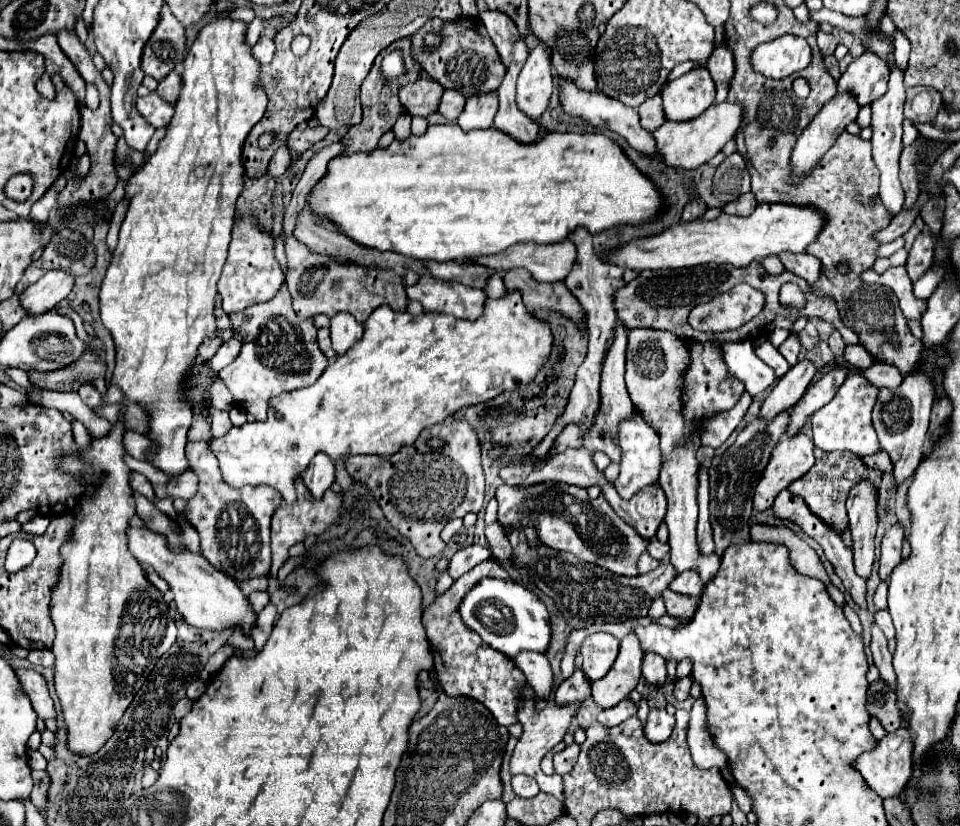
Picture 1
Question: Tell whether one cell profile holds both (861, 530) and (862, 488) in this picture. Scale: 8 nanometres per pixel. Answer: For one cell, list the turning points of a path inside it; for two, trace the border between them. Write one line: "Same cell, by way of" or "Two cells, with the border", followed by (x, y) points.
Same cell, by way of (862, 529)

